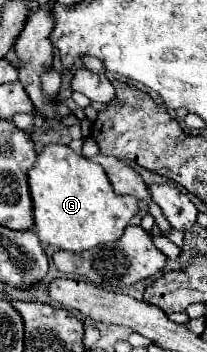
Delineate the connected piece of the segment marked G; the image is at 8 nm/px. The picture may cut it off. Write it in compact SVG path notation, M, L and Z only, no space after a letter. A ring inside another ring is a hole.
M47 144L37 154L27 178L33 200L35 232L43 244L57 250L81 252L115 242L139 212L139 202L133 196L117 196L113 192L101 166L63 144Z

